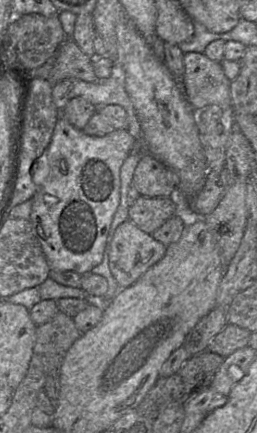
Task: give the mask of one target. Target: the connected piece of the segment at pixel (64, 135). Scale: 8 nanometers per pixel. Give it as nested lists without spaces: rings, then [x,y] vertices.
[[[59,116],[51,141],[47,147],[48,175],[44,183],[38,186],[37,192],[32,198],[32,208],[29,218],[36,230],[50,270],[73,271],[85,275],[89,274],[93,267],[101,263],[111,222],[120,200],[120,169],[128,155],[137,148],[138,141],[126,129],[114,129],[111,133],[102,137],[91,136],[72,126],[64,117]]]

